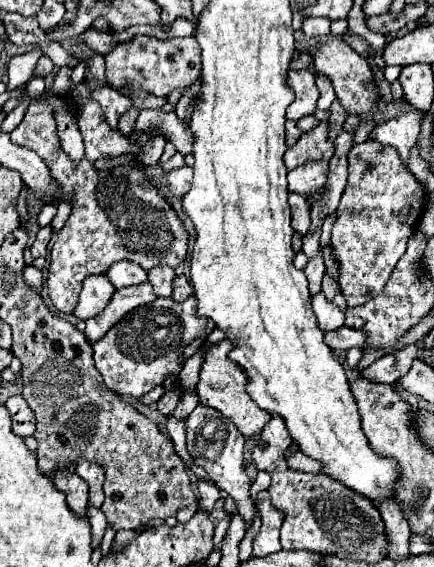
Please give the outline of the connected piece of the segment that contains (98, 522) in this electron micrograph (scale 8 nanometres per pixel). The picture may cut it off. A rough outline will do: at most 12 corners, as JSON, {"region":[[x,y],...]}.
{"region":[[88,504],[92,547],[101,543],[107,520],[100,508]]}

